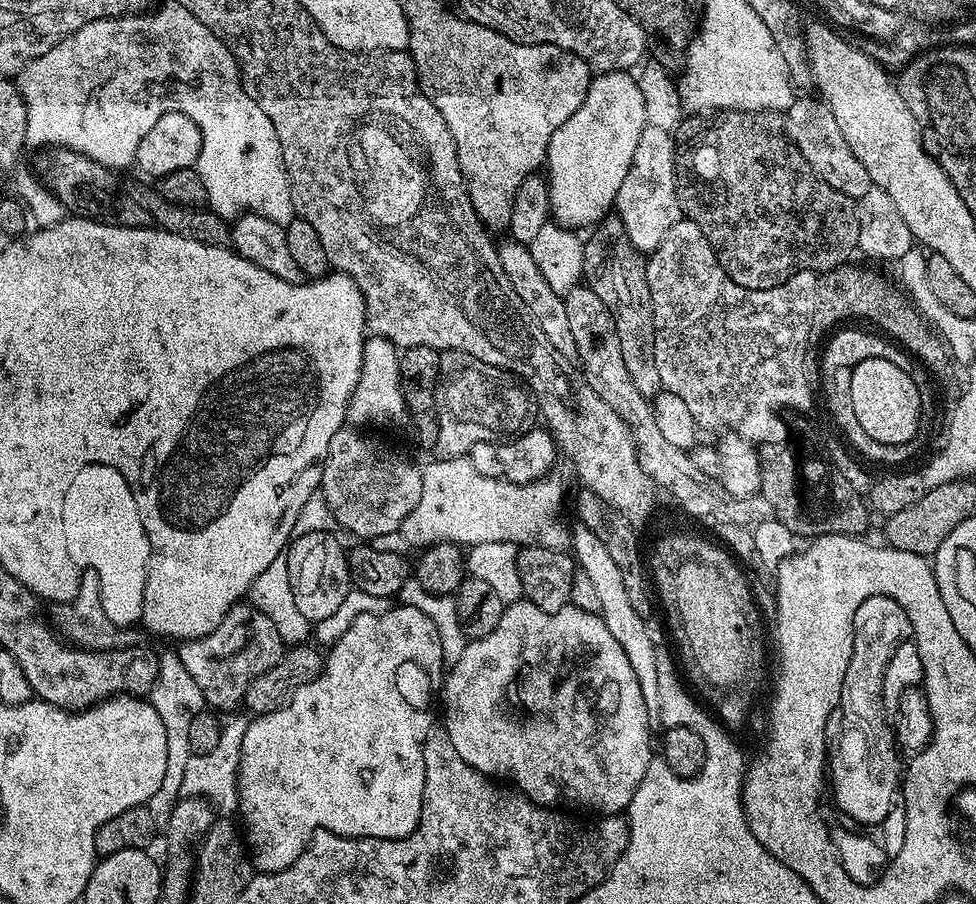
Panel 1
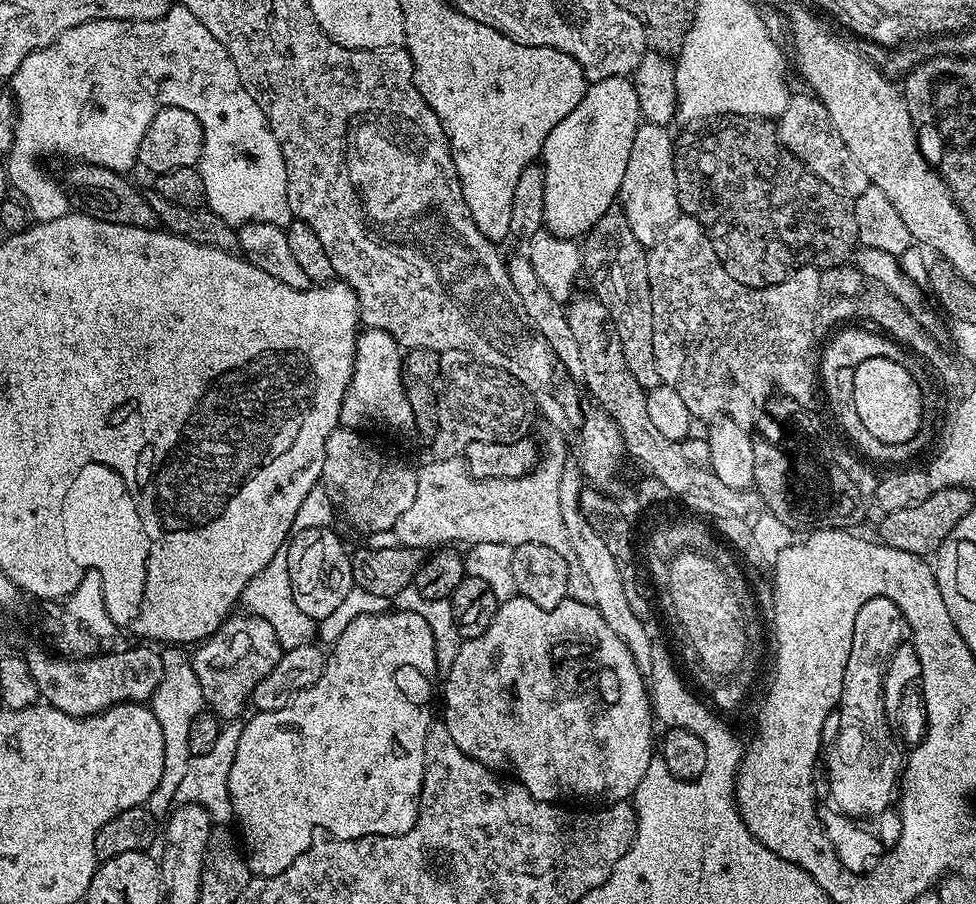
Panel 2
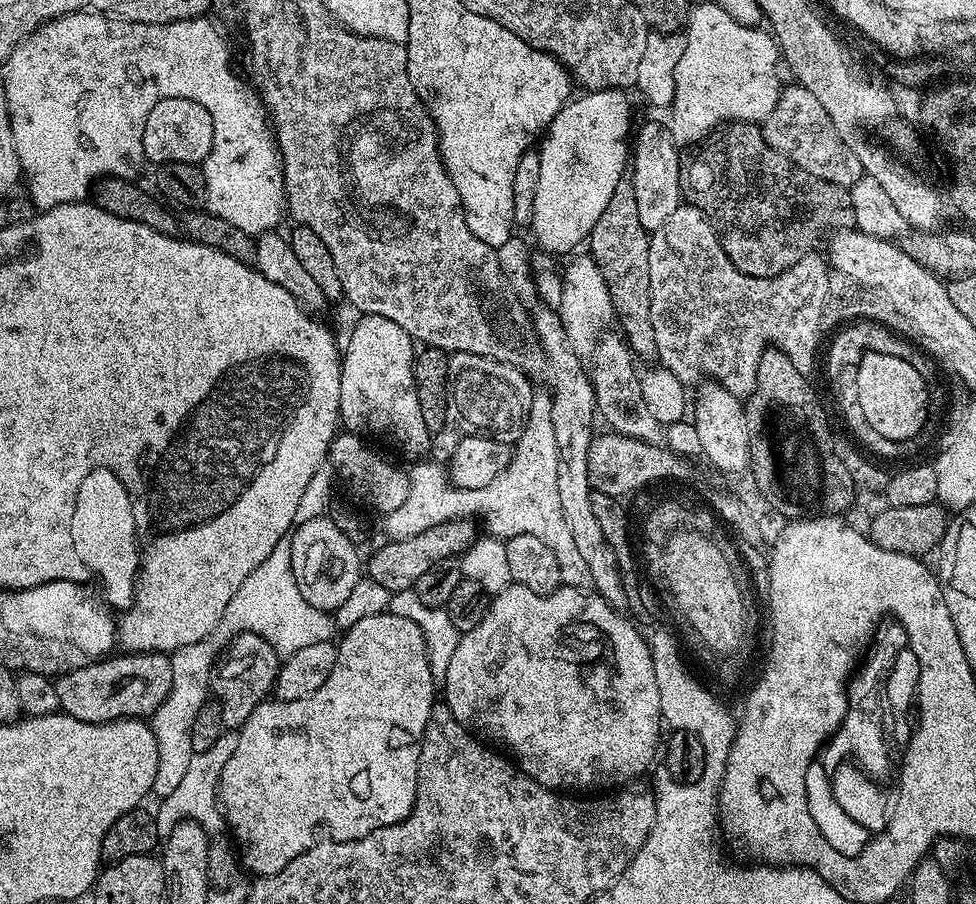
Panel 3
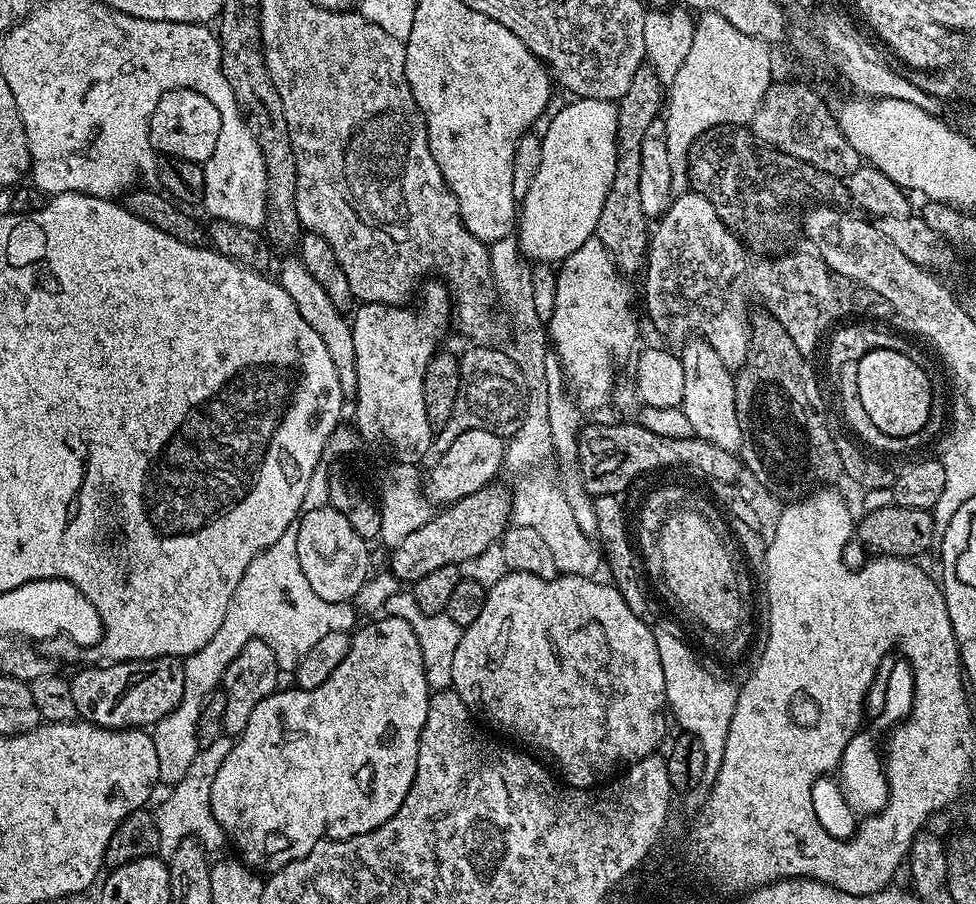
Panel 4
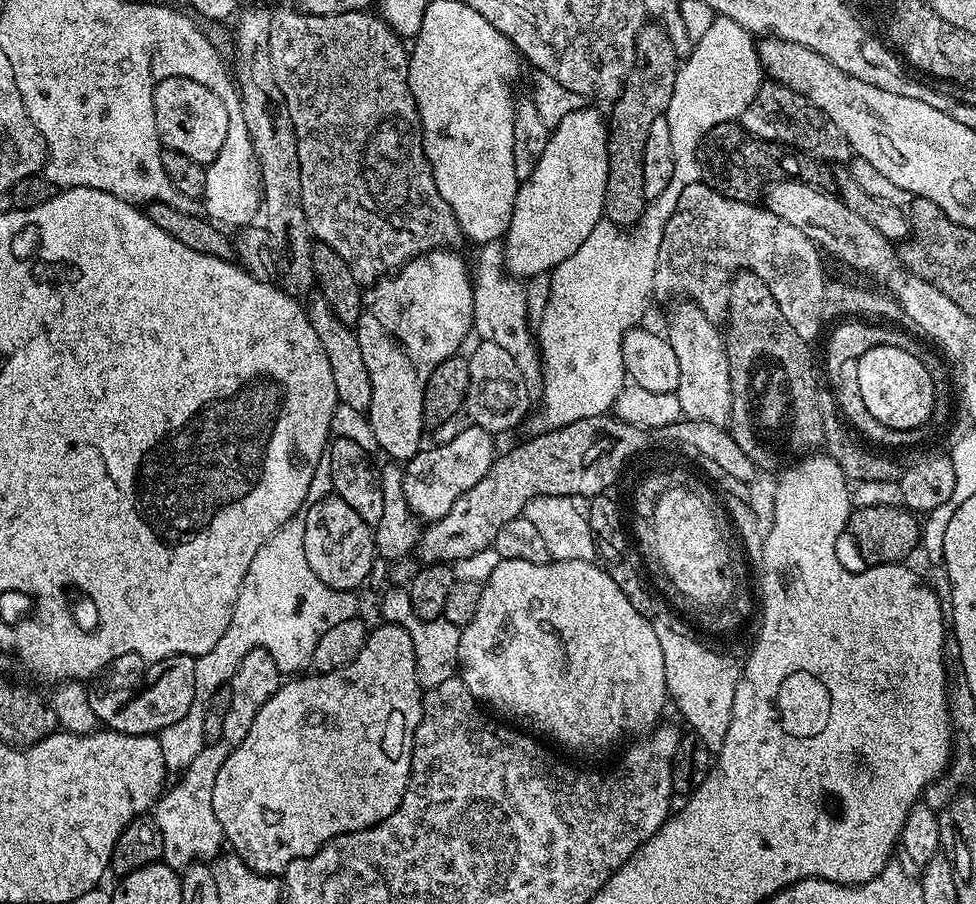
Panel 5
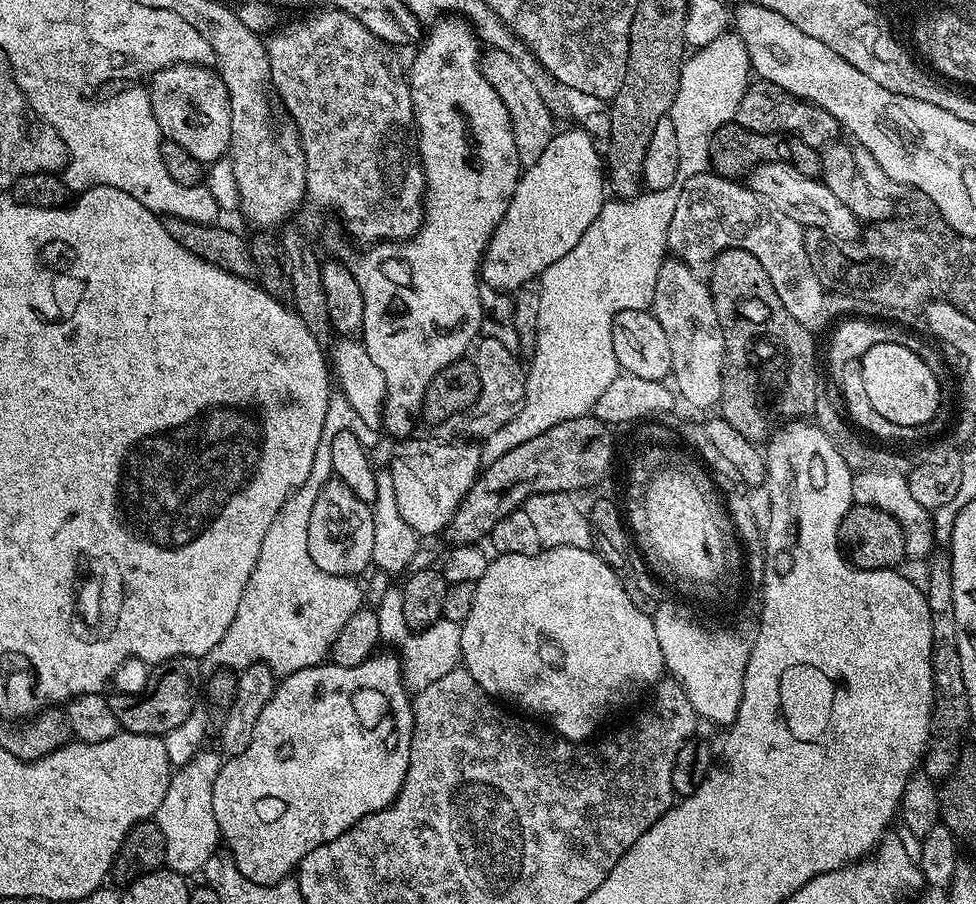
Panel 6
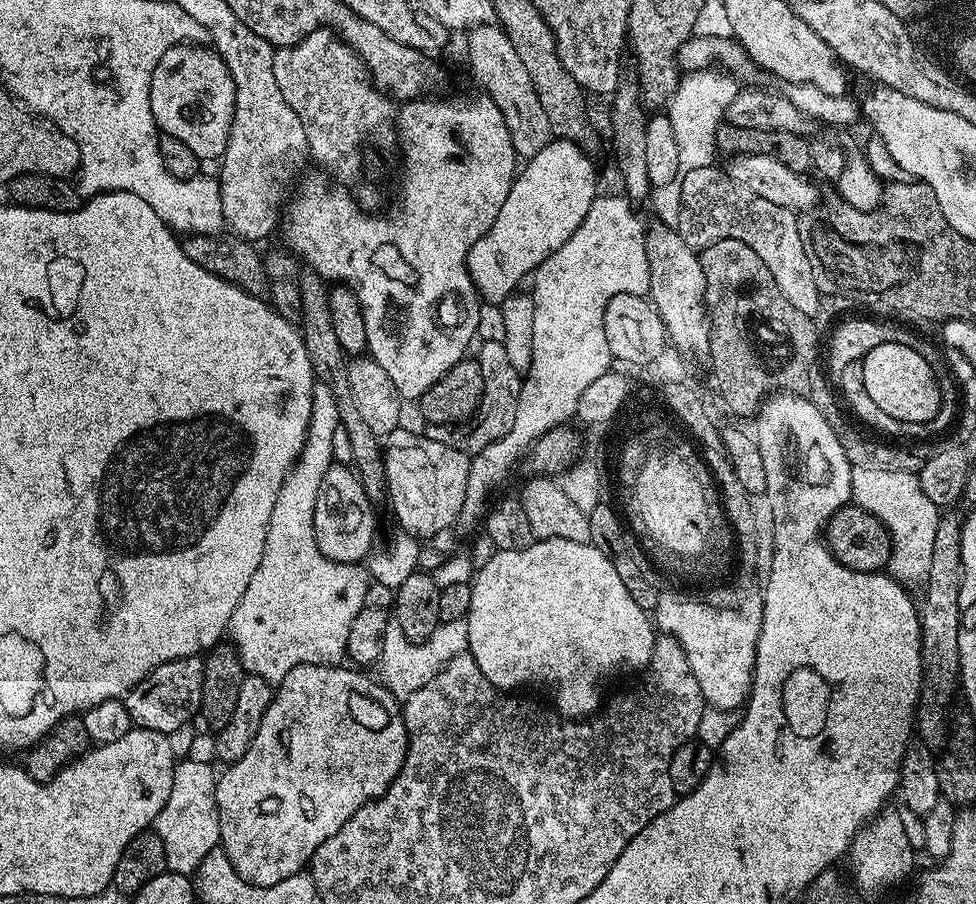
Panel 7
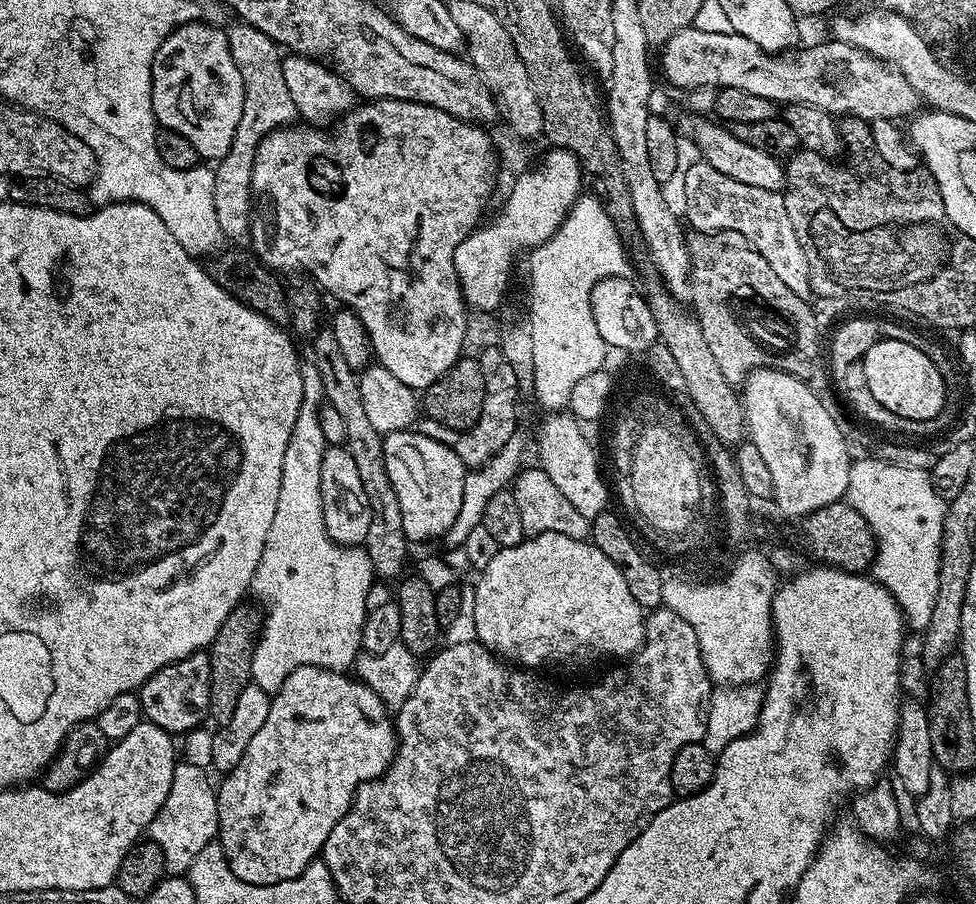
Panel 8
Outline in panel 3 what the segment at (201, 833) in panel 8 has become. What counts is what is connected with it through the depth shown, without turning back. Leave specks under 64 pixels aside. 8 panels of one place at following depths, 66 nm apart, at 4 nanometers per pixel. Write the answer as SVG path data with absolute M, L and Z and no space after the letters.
M228 730L218 738L218 742L214 742L214 746L210 746L210 750L193 754L180 785L159 801L160 809L155 809L156 825L161 837L168 836L170 830L174 830L174 826L183 820L198 822L198 826L202 826L209 837L219 836L225 831L224 809L220 806L220 779L226 762L230 762L230 754L234 754L235 745L236 732Z

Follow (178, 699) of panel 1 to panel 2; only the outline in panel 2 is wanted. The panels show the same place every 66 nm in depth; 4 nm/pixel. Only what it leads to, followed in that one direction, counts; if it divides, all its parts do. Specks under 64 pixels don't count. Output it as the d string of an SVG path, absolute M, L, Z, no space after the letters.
M176 646L165 647L160 652L162 682L158 682L158 690L154 690L150 701L154 718L158 718L158 726L162 726L162 778L158 778L158 786L154 786L154 794L150 794L146 805L150 814L157 818L167 817L174 807L178 785L186 774L188 761L192 759L190 722L206 708L202 686L192 668L192 661L180 652L183 651Z

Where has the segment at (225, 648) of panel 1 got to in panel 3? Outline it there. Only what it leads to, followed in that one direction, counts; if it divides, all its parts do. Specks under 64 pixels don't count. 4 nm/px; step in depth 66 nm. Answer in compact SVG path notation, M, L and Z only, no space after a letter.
M243 632L233 638L226 655L215 665L210 685L211 695L222 710L225 729L239 730L258 705L269 699L276 687L281 663L281 657L270 646L270 642L266 642L266 638L253 632Z

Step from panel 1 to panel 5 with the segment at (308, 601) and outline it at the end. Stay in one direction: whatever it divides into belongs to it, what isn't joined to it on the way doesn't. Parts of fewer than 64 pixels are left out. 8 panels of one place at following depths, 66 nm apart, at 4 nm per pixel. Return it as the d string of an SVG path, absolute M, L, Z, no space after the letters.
M329 494L317 504L308 504L303 513L304 549L306 562L318 578L339 592L356 590L372 572L372 563L378 560L373 525L362 522L358 513L342 498Z

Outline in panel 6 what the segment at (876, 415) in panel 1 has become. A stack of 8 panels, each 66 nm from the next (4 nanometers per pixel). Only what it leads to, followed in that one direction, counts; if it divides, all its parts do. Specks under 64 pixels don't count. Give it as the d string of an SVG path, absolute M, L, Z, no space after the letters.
M886 342L871 346L860 362L862 386L866 386L867 397L874 410L887 421L899 426L922 426L934 418L940 404L938 380L913 350Z

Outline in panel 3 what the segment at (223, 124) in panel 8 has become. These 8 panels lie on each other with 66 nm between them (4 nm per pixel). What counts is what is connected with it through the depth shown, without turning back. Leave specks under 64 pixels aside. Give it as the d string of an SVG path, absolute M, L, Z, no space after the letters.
M162 98L146 118L142 134L144 158L149 165L159 166L170 162L200 164L210 154L214 142L214 129L206 106L190 98Z

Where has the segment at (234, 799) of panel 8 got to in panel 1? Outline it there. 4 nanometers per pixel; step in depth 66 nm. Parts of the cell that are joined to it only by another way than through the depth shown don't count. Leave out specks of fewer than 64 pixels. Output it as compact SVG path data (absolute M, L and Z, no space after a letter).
M400 604L385 612L361 614L342 634L342 638L327 649L324 668L320 677L298 690L281 708L249 719L246 734L242 737L240 755L240 806L238 816L244 819L242 836L250 853L252 867L257 873L281 872L298 859L304 848L312 841L312 835L318 831L333 832L339 836L357 836L371 840L403 840L418 826L422 814L424 797L424 763L422 750L426 734L434 727L432 720L432 699L437 699L446 675L446 665L442 658L442 642L438 642L438 629L434 622L414 610L414 606Z

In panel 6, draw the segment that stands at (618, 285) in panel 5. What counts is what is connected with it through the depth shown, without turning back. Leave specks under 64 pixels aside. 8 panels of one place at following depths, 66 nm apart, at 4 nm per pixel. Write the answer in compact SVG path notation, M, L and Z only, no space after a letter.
M643 195L635 196L633 200L629 201L609 199L600 207L600 212L590 222L590 226L579 233L581 236L577 238L576 245L573 243L568 252L562 254L562 258L558 258L558 262L554 262L545 272L540 273L538 277L540 297L537 308L536 340L530 351L532 368L530 364L524 378L524 405L520 407L514 418L510 418L510 422L506 422L506 426L502 426L502 430L494 430L494 434L483 437L480 444L481 465L493 464L498 458L502 458L502 454L514 450L514 446L522 446L522 442L530 442L530 438L538 438L538 434L546 434L546 430L550 430L550 426L558 426L558 422L566 422L570 418L589 415L595 409L598 398L602 398L602 390L606 390L606 386L610 386L610 382L618 375L618 365L614 358L614 346L612 345L612 320L622 310L645 310L651 305L654 298L654 282L658 280L658 270L666 258L666 249L668 248L668 238L664 234L660 234L660 236L624 236L624 211L627 208L632 212L642 211L644 199Z

